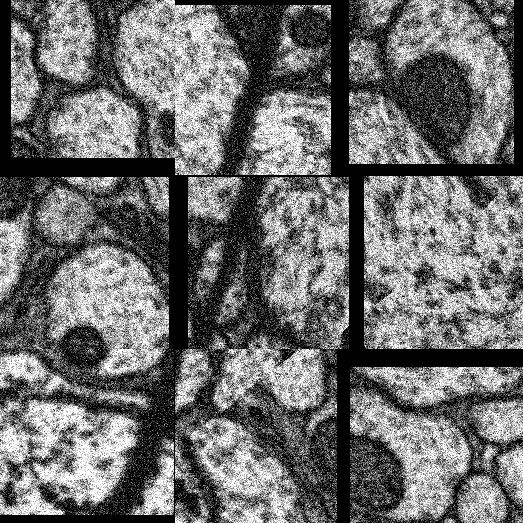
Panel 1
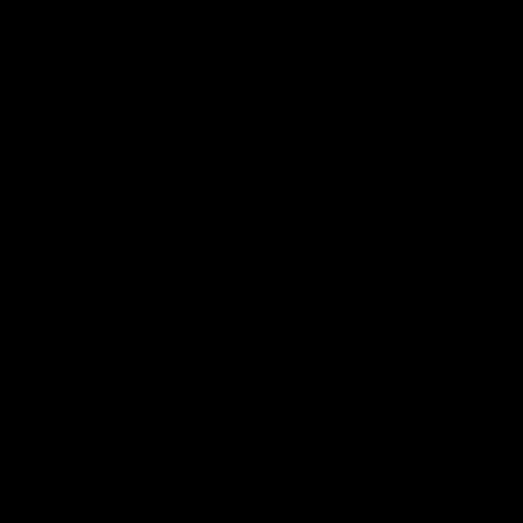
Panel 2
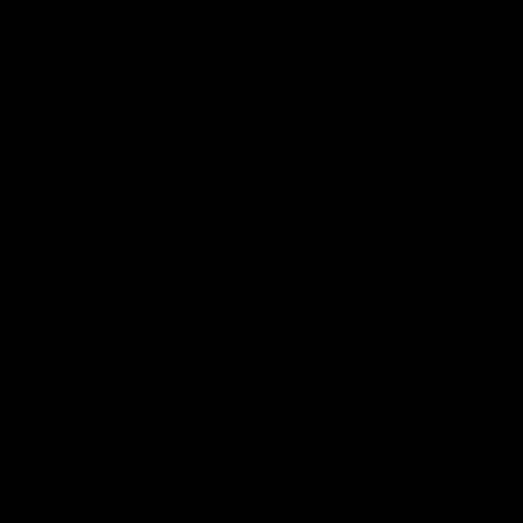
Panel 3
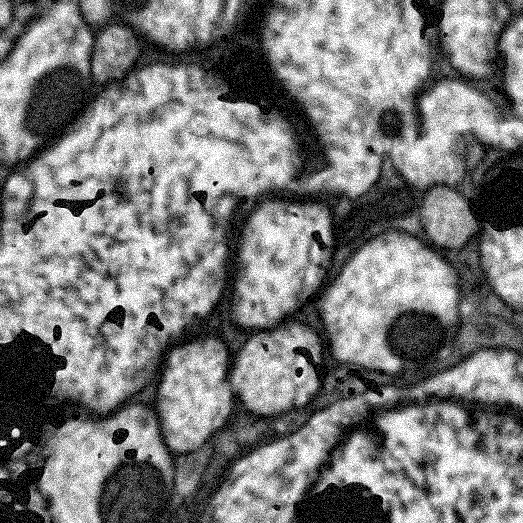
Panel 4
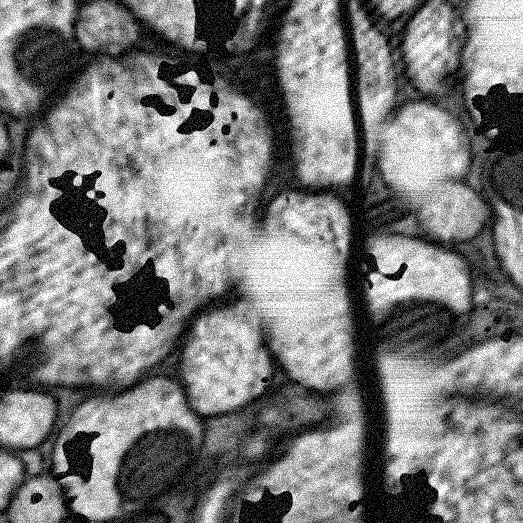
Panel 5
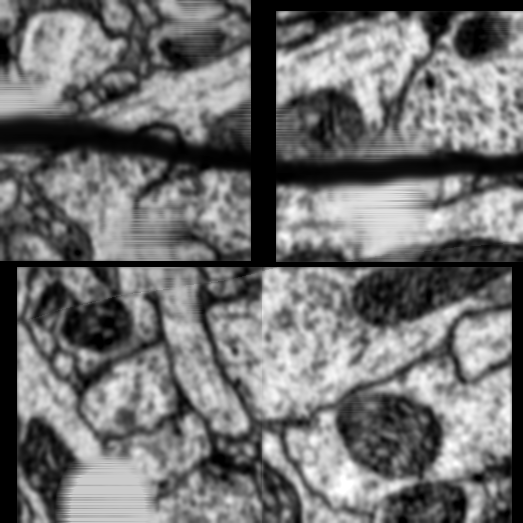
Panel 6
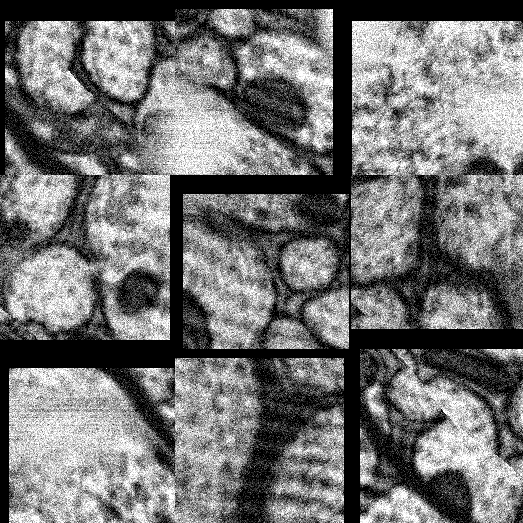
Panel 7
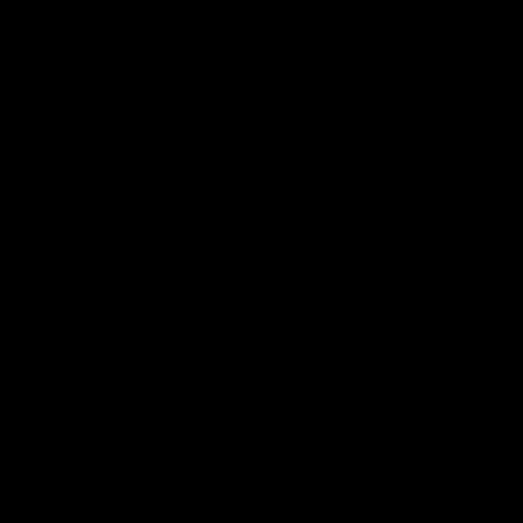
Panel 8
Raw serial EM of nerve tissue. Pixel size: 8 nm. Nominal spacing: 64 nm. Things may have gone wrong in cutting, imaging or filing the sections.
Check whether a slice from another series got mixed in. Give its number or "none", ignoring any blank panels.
6

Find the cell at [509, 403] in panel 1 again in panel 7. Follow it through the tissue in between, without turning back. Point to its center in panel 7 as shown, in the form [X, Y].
[310, 265]

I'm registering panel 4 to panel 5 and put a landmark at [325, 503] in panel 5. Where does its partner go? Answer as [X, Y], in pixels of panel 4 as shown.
[257, 516]

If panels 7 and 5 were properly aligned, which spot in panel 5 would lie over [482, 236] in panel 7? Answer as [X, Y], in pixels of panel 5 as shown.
[210, 268]

